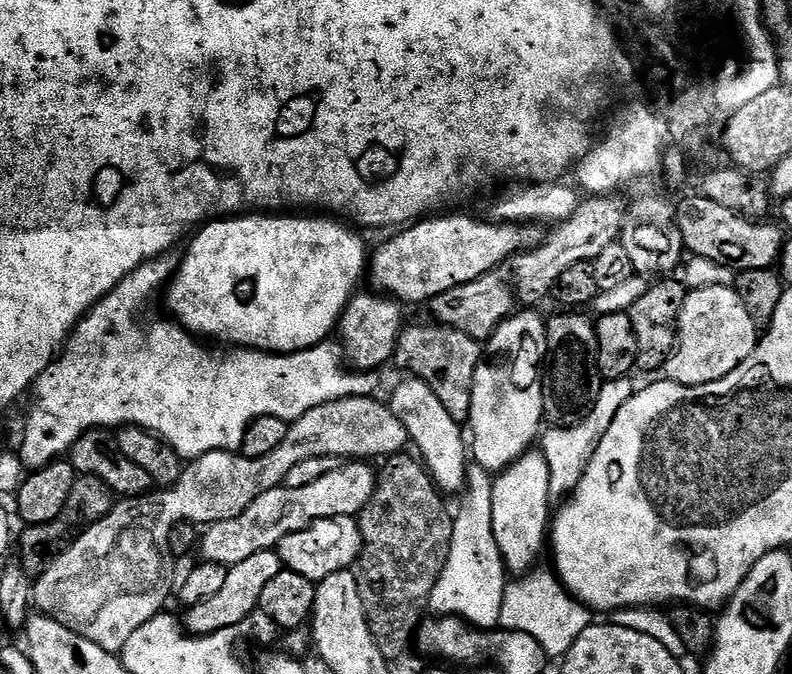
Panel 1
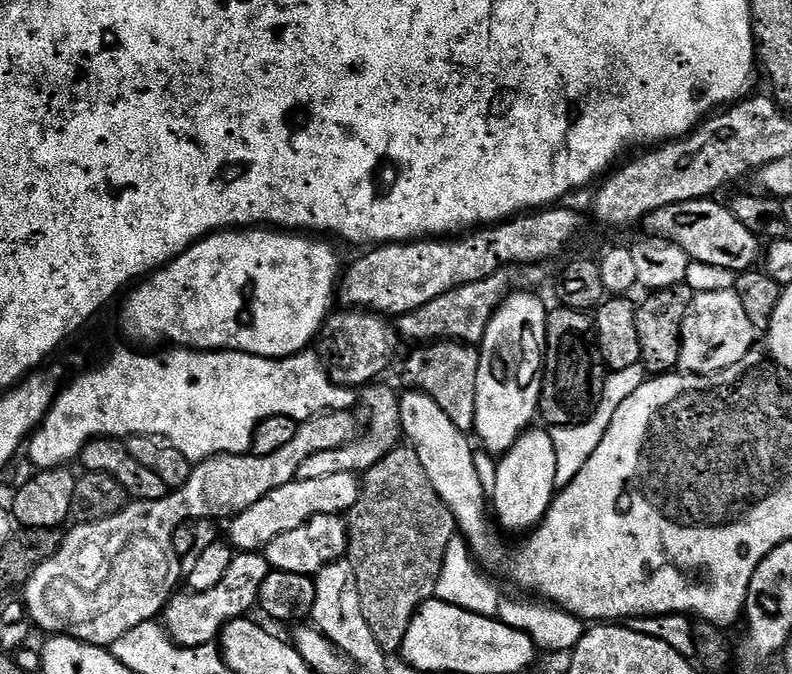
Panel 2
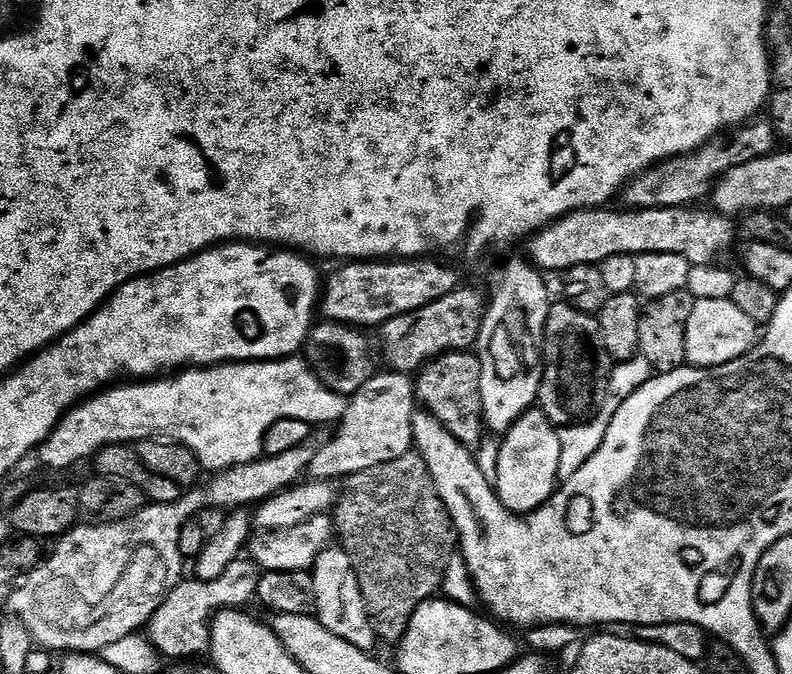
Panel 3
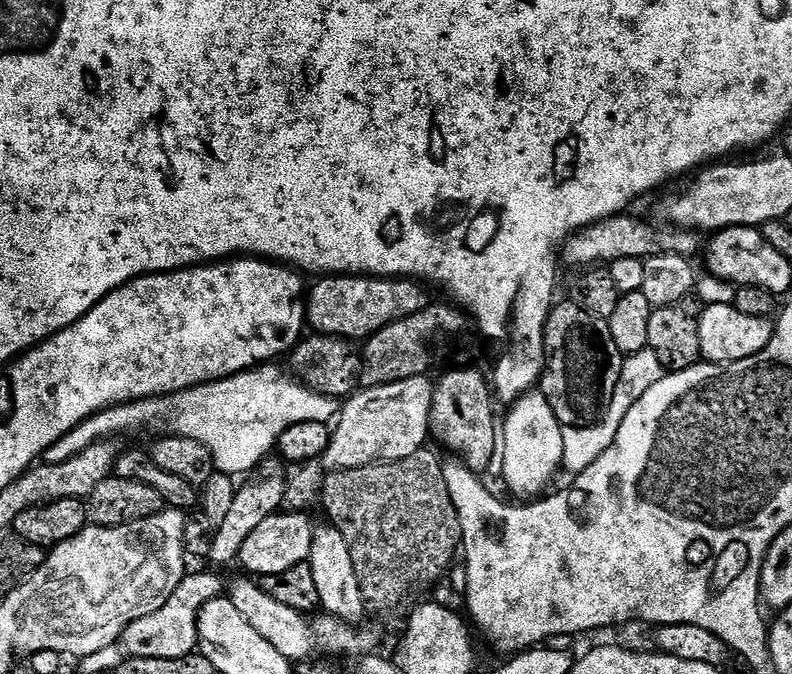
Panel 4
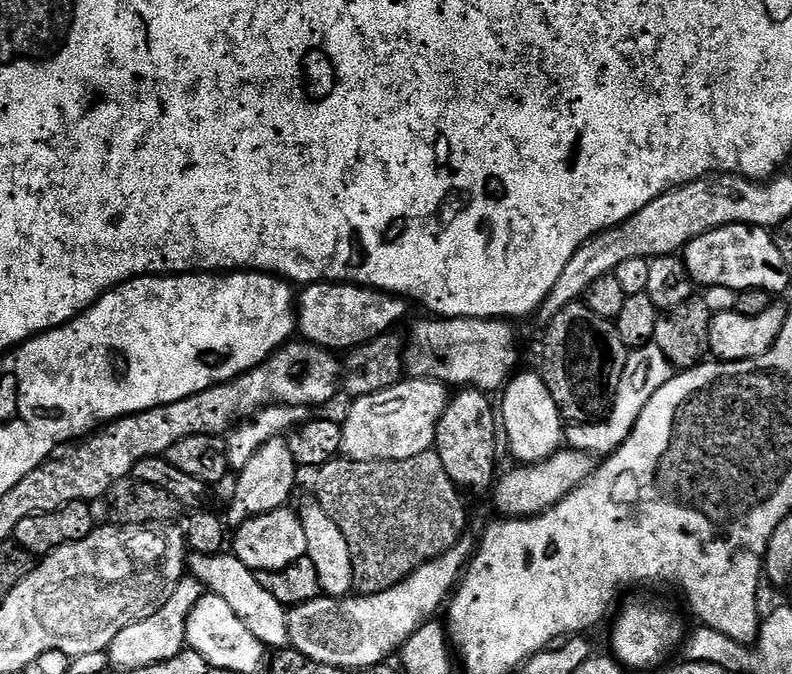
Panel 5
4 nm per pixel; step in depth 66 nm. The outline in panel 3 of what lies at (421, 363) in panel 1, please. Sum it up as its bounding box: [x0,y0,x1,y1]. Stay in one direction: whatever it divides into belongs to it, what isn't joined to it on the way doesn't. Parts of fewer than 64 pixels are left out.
[415,351,486,446]

